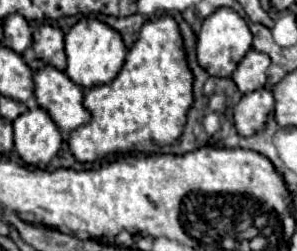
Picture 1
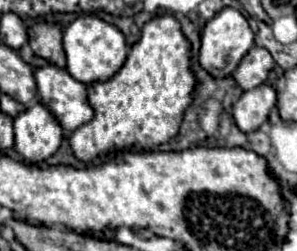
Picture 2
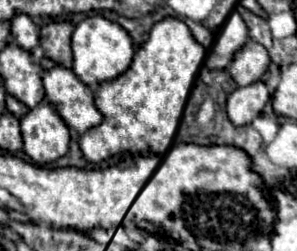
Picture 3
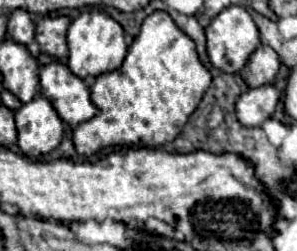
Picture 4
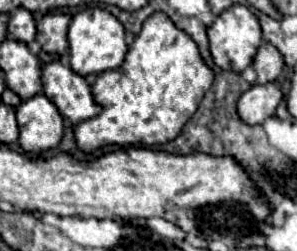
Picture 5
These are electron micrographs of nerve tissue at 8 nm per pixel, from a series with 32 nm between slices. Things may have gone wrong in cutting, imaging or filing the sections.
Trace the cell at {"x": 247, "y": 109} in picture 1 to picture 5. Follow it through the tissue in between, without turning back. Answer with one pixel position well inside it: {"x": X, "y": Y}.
{"x": 255, "y": 107}

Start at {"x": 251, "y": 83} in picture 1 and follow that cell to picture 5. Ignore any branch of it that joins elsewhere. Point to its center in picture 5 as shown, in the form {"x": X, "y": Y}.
{"x": 268, "y": 63}

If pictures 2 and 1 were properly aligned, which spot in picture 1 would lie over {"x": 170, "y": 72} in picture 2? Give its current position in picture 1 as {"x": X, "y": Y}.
{"x": 172, "y": 69}

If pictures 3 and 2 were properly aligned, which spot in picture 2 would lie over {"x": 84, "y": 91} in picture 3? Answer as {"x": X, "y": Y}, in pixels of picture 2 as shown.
{"x": 79, "y": 87}

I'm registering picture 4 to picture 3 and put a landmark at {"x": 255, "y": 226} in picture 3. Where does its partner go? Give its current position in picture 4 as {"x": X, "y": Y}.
{"x": 262, "y": 230}

